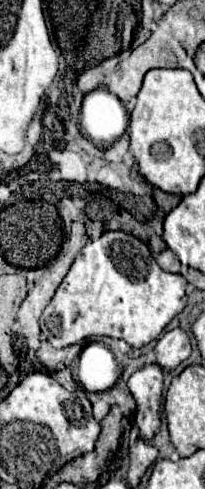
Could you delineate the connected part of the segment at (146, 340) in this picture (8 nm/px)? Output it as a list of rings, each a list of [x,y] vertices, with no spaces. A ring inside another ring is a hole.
[[[104,232],[80,250],[54,298],[44,308],[40,326],[54,348],[66,348],[90,336],[122,338],[132,348],[142,348],[156,340],[184,306],[186,280],[180,274],[164,272],[148,246],[136,236]]]

